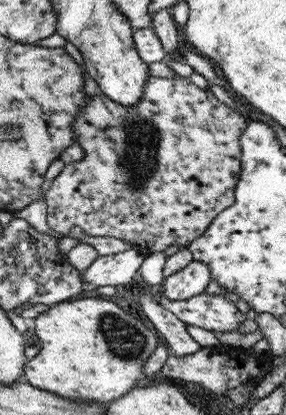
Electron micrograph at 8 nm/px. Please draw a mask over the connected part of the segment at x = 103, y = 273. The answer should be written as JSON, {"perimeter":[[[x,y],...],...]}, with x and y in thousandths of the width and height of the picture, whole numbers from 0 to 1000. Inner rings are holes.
{"perimeter":[[[451,598],[416,612],[343,617],[308,646],[280,655],[304,694],[339,699],[360,689],[423,689],[462,677],[483,658],[507,614],[476,598]]]}

